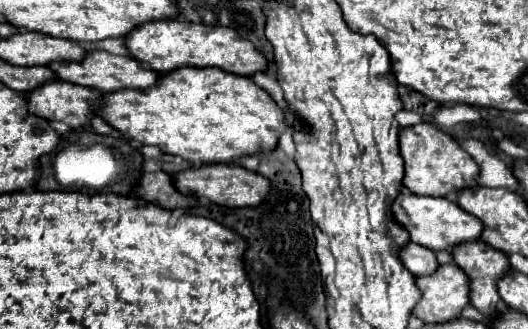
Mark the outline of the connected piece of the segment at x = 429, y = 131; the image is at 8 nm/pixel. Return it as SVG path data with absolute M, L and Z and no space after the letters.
M419 122L411 128L405 128L399 134L399 144L401 156L405 160L403 186L407 186L413 194L451 198L459 190L477 186L479 164L459 146L459 142L451 134L439 130L437 126L429 122Z

